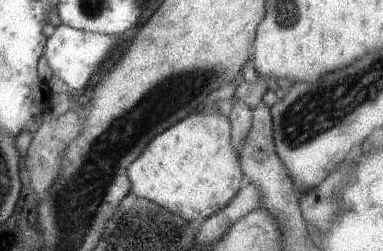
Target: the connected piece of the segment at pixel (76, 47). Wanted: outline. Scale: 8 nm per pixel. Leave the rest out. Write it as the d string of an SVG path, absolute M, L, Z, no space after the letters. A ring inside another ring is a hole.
M58 25L46 38L43 55L52 70L52 76L60 78L69 88L79 90L83 84L87 84L95 76L95 72L109 58L109 54L117 50L119 44L121 40L113 35L100 35L81 29L72 29L67 25Z

